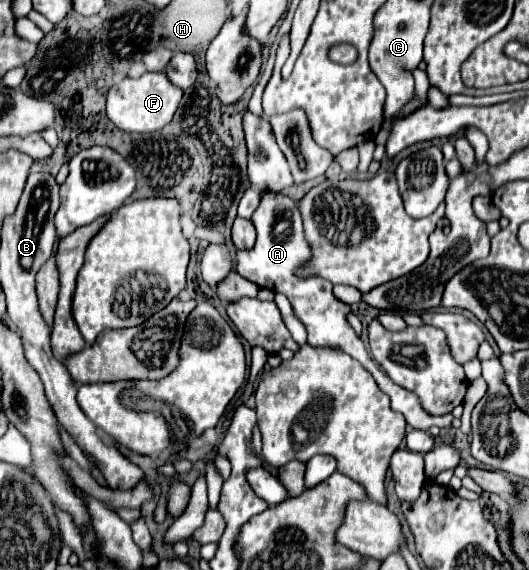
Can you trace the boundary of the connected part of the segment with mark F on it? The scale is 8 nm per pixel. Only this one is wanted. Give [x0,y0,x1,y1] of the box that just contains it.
[106,73,182,133]

